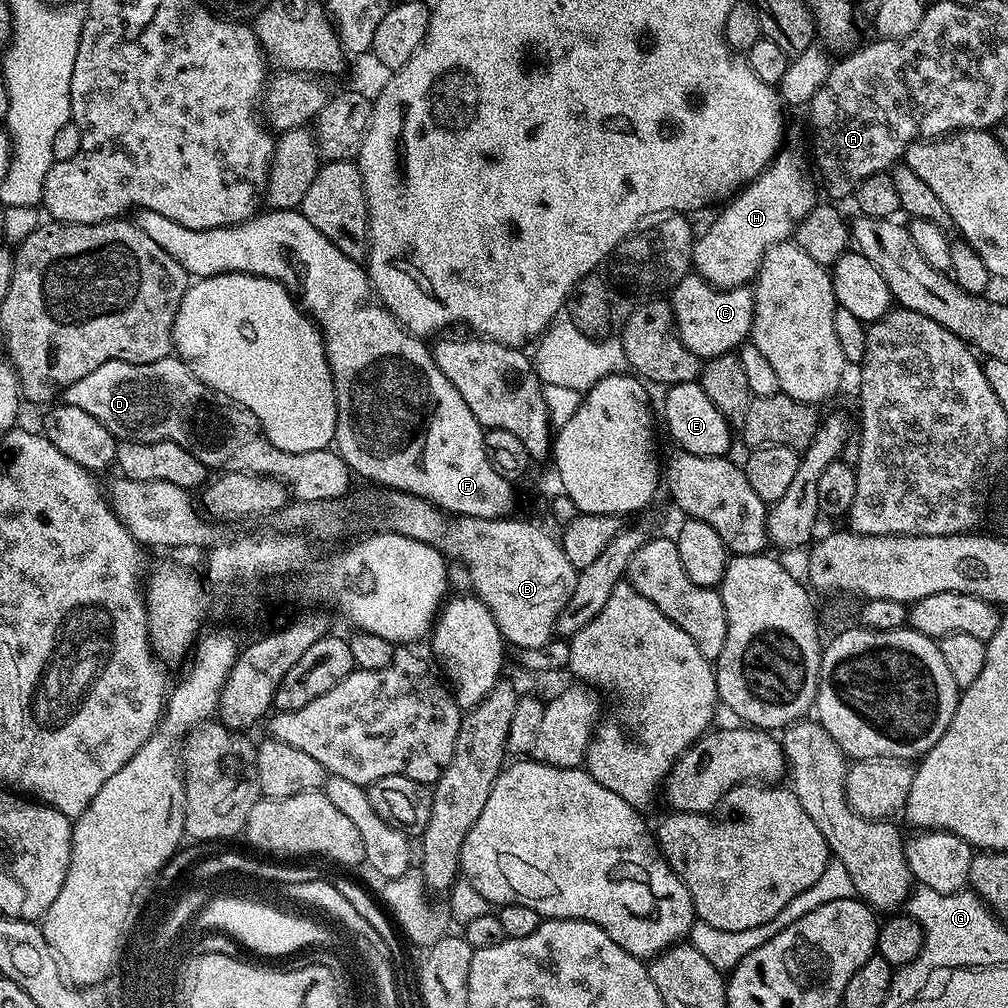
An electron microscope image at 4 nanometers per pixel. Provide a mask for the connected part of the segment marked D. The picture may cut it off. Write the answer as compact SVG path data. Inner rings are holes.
M173 354L166 358L158 358L158 362L146 362L145 364L131 364L121 360L107 360L98 366L98 370L90 370L86 378L80 378L74 382L74 386L64 389L62 393L63 403L70 406L78 406L80 410L86 410L88 414L94 414L106 430L116 437L117 441L133 440L134 442L174 442L182 446L198 462L202 462L217 473L222 472L249 472L250 474L262 474L275 480L280 480L288 489L292 500L302 502L318 502L319 500L340 500L343 492L354 481L354 473L348 467L348 463L340 457L340 453L331 447L322 450L310 450L302 454L294 454L286 450L278 450L265 434L264 427L259 416L256 416L246 406L242 406L233 400L213 398L212 389L207 388L184 365L179 356Z

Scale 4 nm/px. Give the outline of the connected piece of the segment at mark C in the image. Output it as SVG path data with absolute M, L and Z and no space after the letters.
M690 274L682 278L676 287L671 289L670 303L672 316L676 320L678 339L701 361L713 360L715 356L726 356L737 351L740 343L752 335L752 315L754 314L753 289L715 288L707 284L700 276Z

